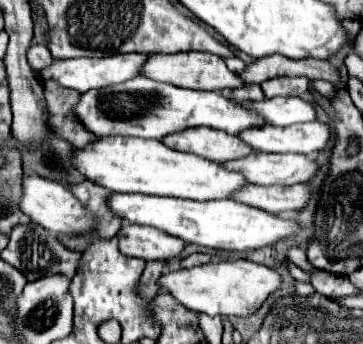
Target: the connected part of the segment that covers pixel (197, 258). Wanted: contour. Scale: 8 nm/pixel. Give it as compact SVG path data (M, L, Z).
M192 253L192 255L188 255L186 259L182 259L182 267L194 267L194 265L202 265L202 263L208 263L208 261L212 261L214 257L210 257L210 255L206 255L206 253Z

